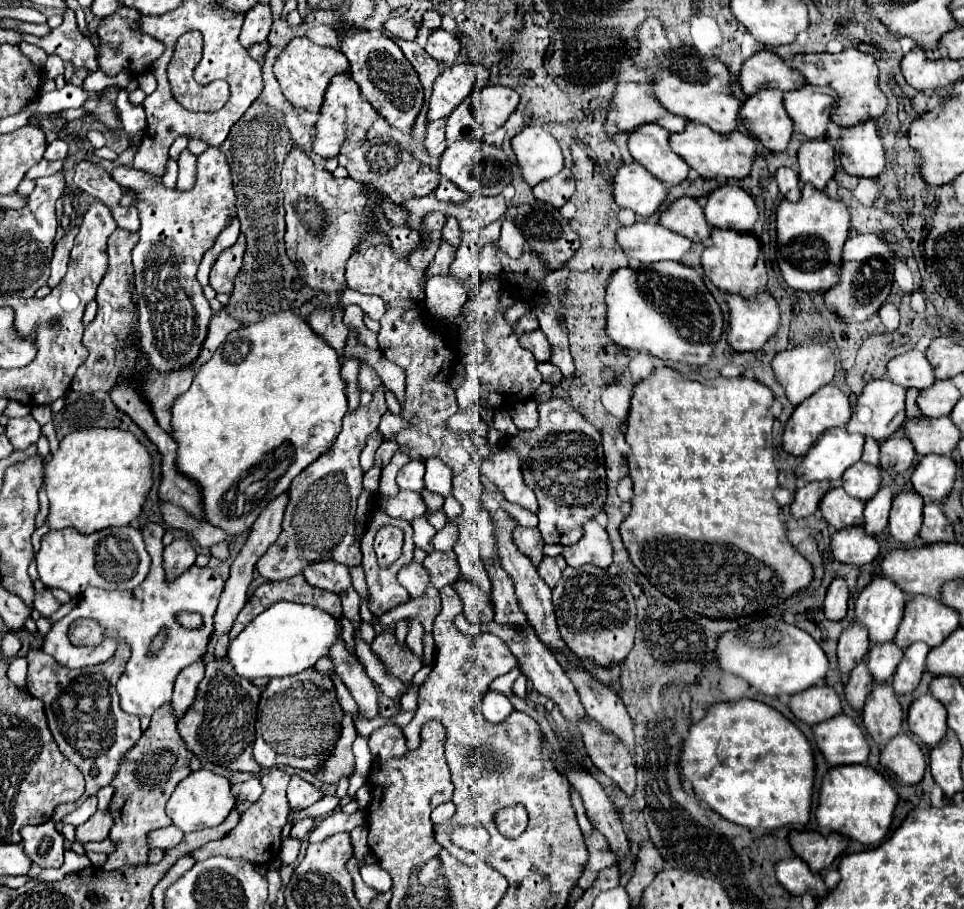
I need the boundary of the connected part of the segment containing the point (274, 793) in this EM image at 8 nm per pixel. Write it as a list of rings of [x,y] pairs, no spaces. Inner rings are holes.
[[[272,768],[272,770],[268,770],[268,772],[262,774],[260,782],[264,786],[264,794],[260,796],[260,800],[254,802],[252,808],[248,808],[246,812],[242,812],[236,830],[232,830],[228,836],[220,838],[220,840],[214,840],[210,844],[200,846],[194,852],[194,858],[198,862],[212,856],[242,858],[242,860],[246,860],[250,864],[258,864],[258,866],[264,866],[264,864],[270,864],[270,862],[278,860],[280,842],[282,842],[282,828],[284,828],[288,812],[290,812],[288,798],[286,798],[286,788],[288,788],[288,782],[290,782],[290,774],[286,770]]]

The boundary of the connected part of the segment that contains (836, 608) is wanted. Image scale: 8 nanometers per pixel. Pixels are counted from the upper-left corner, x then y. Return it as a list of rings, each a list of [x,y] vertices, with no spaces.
[[[834,578],[830,588],[828,588],[828,594],[824,598],[826,618],[842,620],[846,616],[846,610],[848,610],[848,596],[850,596],[848,582],[844,578]]]

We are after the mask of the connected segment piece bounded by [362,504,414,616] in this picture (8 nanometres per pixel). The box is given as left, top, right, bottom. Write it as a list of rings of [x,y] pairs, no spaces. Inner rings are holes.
[[[374,504],[374,506],[372,506],[372,512],[370,512],[370,522],[368,522],[366,532],[364,532],[364,538],[362,538],[362,566],[364,566],[364,572],[366,572],[366,584],[368,584],[368,594],[370,594],[368,608],[370,608],[370,612],[372,612],[374,616],[382,616],[382,614],[390,612],[392,608],[410,602],[408,592],[398,584],[398,578],[396,578],[396,576],[398,576],[398,572],[400,572],[402,566],[406,566],[408,562],[412,562],[412,558],[414,558],[414,544],[412,544],[412,526],[410,522],[392,518],[392,516],[388,516],[378,504]],[[386,525],[396,526],[404,532],[404,548],[402,548],[402,556],[400,556],[392,566],[380,568],[378,562],[376,562],[376,554],[374,554],[372,542],[374,542],[374,536],[376,536],[376,532],[378,532],[378,528]]]

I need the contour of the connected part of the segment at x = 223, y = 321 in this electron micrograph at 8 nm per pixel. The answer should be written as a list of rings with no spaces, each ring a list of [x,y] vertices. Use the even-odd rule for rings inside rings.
[[[224,308],[212,318],[210,330],[208,330],[208,340],[204,342],[204,352],[200,352],[200,362],[208,362],[212,352],[218,348],[218,344],[232,332],[238,330],[240,324],[236,324],[236,320],[232,320],[230,316],[226,316]]]

